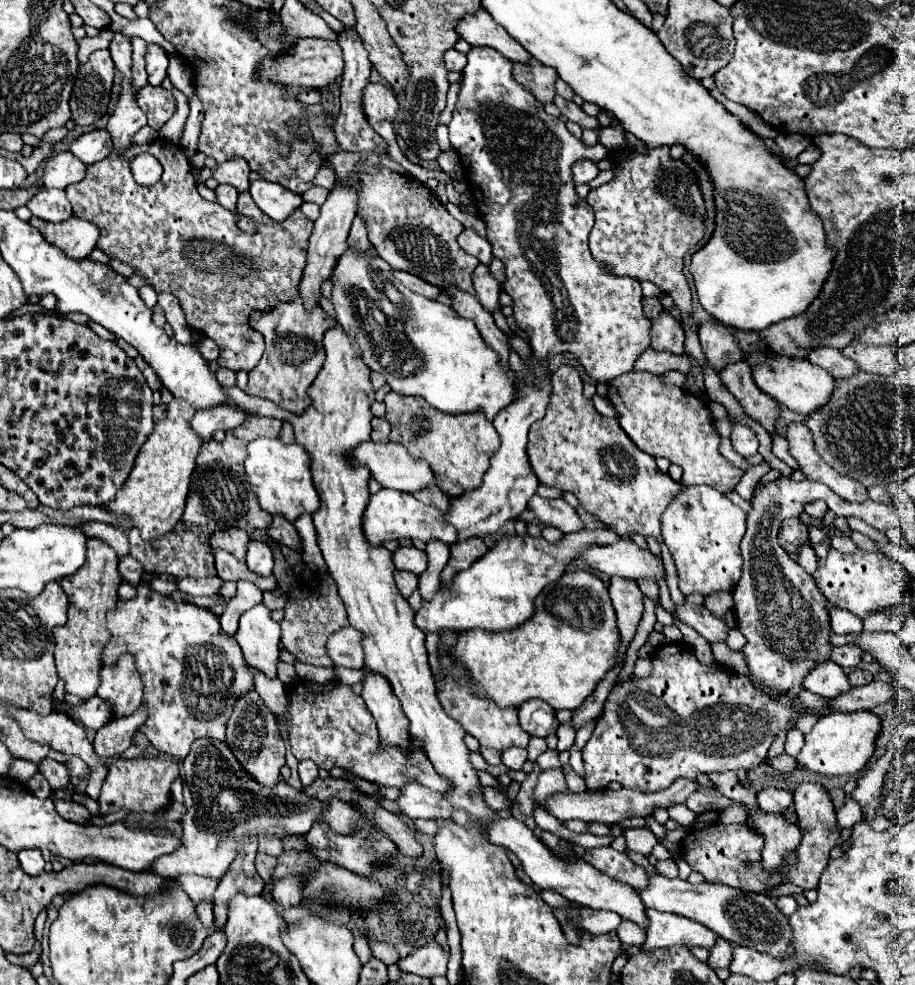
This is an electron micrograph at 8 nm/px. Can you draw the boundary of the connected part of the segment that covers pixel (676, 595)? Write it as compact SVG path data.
M562 363L558 367L550 405L546 415L530 427L526 453L540 483L574 493L584 511L618 531L620 537L632 533L654 537L662 549L672 601L682 603L684 595L678 589L678 571L660 533L660 517L672 497L680 491L680 483L672 481L670 475L660 473L654 457L636 449L614 417L604 417L594 409L592 399L586 399L582 393L580 371L574 365Z

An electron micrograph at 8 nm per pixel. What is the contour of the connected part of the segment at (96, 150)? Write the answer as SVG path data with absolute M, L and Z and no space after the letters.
M98 129L98 131L90 131L80 135L72 145L70 151L84 163L84 165L92 165L102 161L104 157L108 157L108 153L112 151L112 139L110 133L106 129Z

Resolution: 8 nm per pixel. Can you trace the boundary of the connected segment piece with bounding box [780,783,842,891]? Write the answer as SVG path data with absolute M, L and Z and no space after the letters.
M800 783L796 787L794 809L796 809L796 815L798 815L798 827L802 829L802 841L796 849L796 863L792 863L788 867L782 867L780 873L782 873L786 883L798 885L804 891L806 889L816 889L818 881L820 881L820 875L830 861L832 847L836 847L842 841L840 831L838 831L838 823L836 823L836 811L834 811L830 795L818 783Z

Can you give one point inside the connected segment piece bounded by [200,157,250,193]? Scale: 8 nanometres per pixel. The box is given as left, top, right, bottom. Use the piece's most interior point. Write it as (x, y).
(235, 171)

